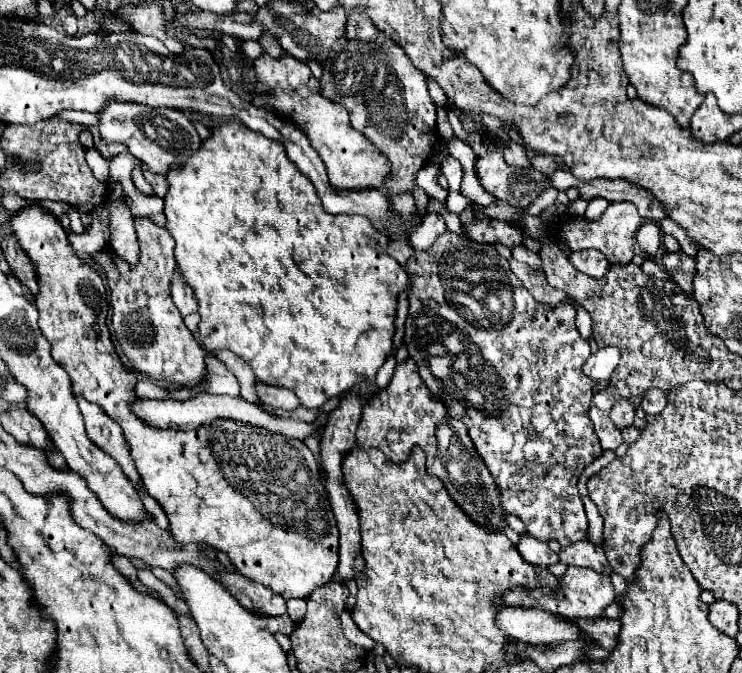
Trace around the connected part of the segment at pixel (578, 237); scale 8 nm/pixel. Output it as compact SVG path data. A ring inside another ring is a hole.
M612 202L598 220L586 220L576 216L556 218L546 228L546 238L558 244L566 244L574 252L586 250L586 248L600 250L610 264L628 264L634 256L634 234L638 232L640 224L642 224L642 218L632 202Z

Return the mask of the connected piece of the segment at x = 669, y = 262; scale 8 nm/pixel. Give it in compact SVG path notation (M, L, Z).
M666 252L662 256L662 264L664 268L670 272L670 276L674 278L674 282L688 294L692 296L692 278L696 274L696 260L690 258L688 254L680 252Z

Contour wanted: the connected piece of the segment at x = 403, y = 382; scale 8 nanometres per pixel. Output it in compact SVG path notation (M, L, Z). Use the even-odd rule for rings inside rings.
M406 360L396 366L392 382L380 390L368 406L362 408L362 420L356 430L356 444L362 450L378 448L392 462L406 462L414 446L420 446L426 454L426 472L436 476L446 486L448 494L456 504L472 518L472 522L488 528L488 530L504 530L508 512L500 508L500 490L488 472L484 460L476 454L472 440L468 438L466 426L452 418L442 400L434 398L430 390L424 386L416 372L416 364ZM440 426L448 426L450 432L438 432Z

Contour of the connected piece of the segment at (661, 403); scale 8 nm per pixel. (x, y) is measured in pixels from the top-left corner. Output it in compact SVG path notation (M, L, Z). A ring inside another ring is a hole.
M650 390L644 400L642 400L642 408L646 410L646 414L660 414L660 410L664 410L664 406L668 404L666 402L666 394L662 390Z

